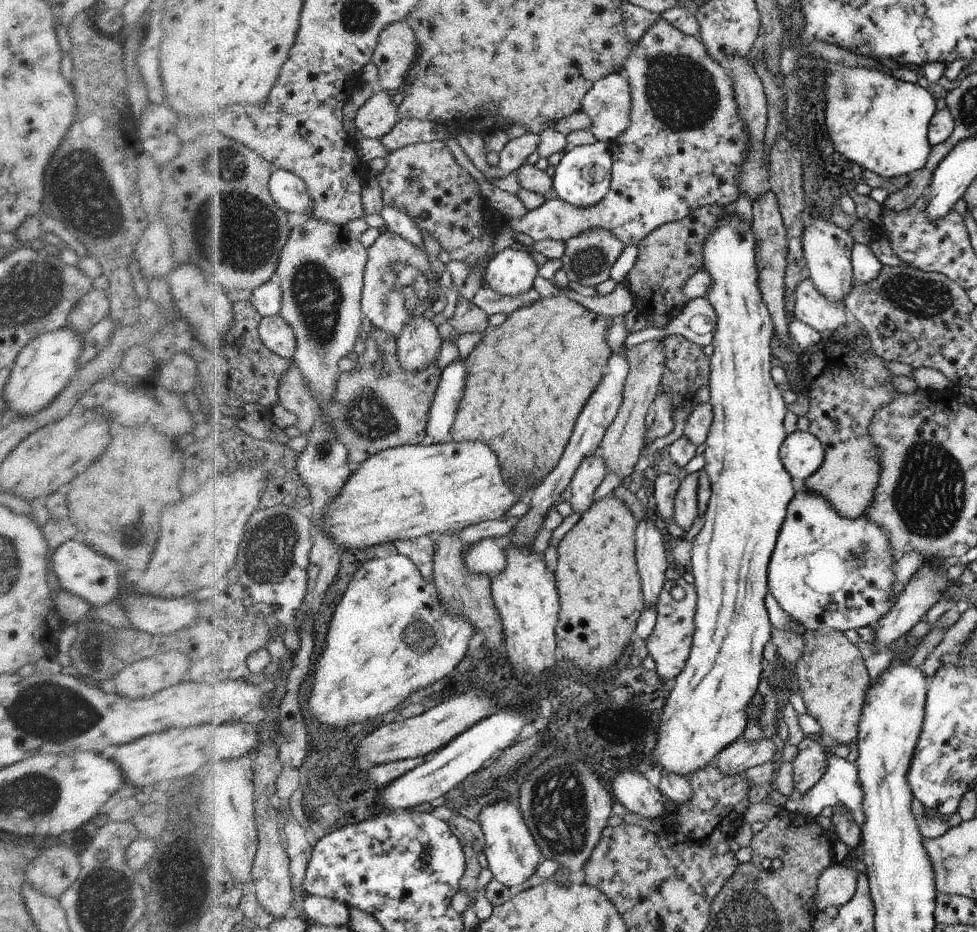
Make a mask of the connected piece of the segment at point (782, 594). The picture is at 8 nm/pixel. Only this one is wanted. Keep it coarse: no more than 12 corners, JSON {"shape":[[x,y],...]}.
{"shape":[[793,496],[770,594],[808,631],[892,611],[884,527]]}

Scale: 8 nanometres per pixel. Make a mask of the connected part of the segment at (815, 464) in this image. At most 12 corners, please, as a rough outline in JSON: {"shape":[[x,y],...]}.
{"shape":[[794,431],[781,447],[792,478],[806,480],[825,460],[821,440]]}

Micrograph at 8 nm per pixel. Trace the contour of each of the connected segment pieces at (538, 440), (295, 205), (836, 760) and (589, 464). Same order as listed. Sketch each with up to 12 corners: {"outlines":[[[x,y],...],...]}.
{"outlines":[[[564,293],[466,359],[451,432],[507,483],[560,462],[613,354]],[[276,169],[271,191],[289,214],[308,214],[314,199],[298,173]],[[829,751],[824,776],[783,810],[813,820],[840,805],[862,826],[865,792],[856,763]],[[600,450],[578,465],[568,486],[573,512],[586,512],[607,468]]]}

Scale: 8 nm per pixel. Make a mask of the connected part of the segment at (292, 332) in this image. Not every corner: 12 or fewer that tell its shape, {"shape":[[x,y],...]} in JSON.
{"shape":[[282,314],[265,317],[261,337],[269,349],[292,360],[296,329]]}

